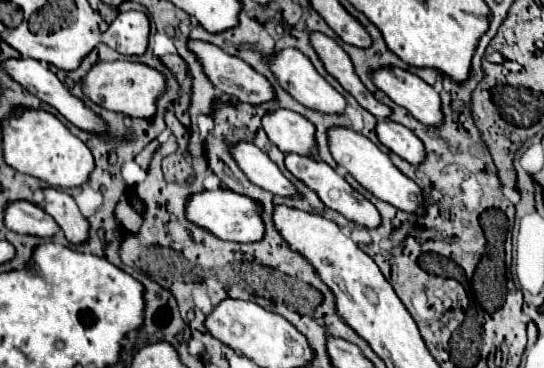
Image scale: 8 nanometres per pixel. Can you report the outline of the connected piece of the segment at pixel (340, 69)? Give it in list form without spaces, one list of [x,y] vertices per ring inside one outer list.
[[[313,31],[313,35],[309,35],[309,41],[313,43],[313,49],[317,51],[321,63],[325,65],[327,73],[333,75],[341,87],[351,93],[357,103],[367,109],[369,113],[373,113],[375,117],[381,117],[381,119],[387,119],[391,109],[383,103],[379,103],[367,89],[365,85],[359,81],[359,77],[355,75],[353,71],[353,63],[349,59],[349,55],[339,47],[339,43],[335,39],[329,39],[327,35],[321,35],[319,31]]]

